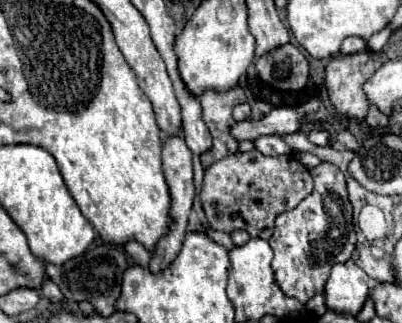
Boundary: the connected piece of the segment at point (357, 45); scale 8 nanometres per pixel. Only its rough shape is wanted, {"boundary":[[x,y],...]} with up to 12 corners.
{"boundary":[[349,37],[341,43],[341,53],[365,51],[365,39]]}

